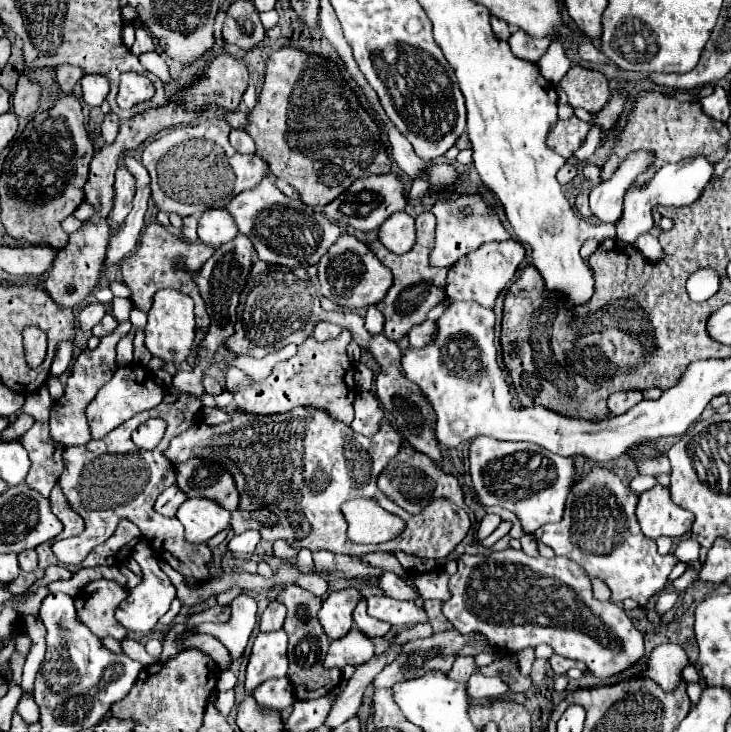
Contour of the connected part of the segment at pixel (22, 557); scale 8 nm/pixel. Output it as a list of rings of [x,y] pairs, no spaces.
[[[27,549],[19,553],[19,565],[25,571],[35,571],[37,569],[37,553],[35,549]]]

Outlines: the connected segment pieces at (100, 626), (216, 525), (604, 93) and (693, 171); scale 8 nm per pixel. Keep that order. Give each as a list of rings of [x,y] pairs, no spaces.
[[[99,579],[85,585],[75,597],[77,619],[97,637],[115,637],[117,641],[125,639],[127,629],[121,629],[115,621],[117,605],[127,597],[127,589],[119,587],[113,581]]]
[[[189,497],[177,511],[189,543],[205,543],[231,525],[231,513],[205,497]]]
[[[573,65],[557,87],[569,95],[569,105],[583,107],[591,113],[601,111],[611,97],[605,75],[579,65]]]
[[[705,155],[687,157],[687,159],[673,163],[673,165],[663,165],[645,185],[637,185],[627,191],[623,217],[617,223],[617,237],[621,239],[621,225],[623,225],[623,241],[635,243],[635,239],[639,235],[651,231],[651,227],[653,227],[651,211],[655,205],[680,207],[695,203],[701,197],[705,185],[711,181],[711,175],[713,175],[713,163]]]

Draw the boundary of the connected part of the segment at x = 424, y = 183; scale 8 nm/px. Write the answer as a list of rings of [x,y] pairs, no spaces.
[[[425,177],[425,179],[415,179],[415,181],[413,181],[413,187],[411,187],[409,195],[407,195],[407,199],[409,199],[409,201],[413,201],[413,199],[423,199],[429,189],[431,189],[431,181],[429,181],[427,177]]]

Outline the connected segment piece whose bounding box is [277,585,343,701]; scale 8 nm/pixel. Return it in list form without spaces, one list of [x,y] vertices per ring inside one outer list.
[[[287,585],[279,595],[277,601],[283,603],[287,607],[287,617],[285,617],[285,633],[289,635],[289,649],[287,649],[287,657],[289,657],[289,671],[287,671],[287,679],[293,685],[295,697],[299,701],[309,701],[313,697],[321,697],[325,693],[331,693],[341,681],[341,671],[327,671],[323,667],[323,659],[327,655],[327,647],[329,647],[329,637],[325,635],[319,619],[317,619],[317,611],[321,607],[321,599],[315,597],[313,593],[305,591],[299,585]]]

